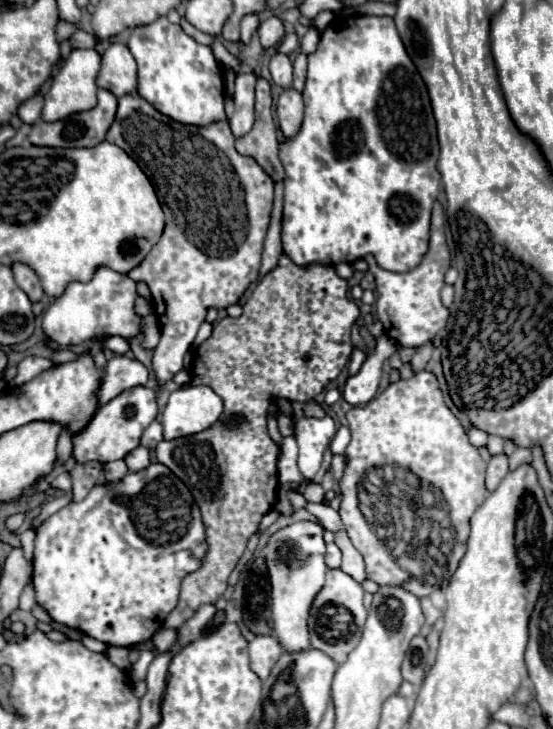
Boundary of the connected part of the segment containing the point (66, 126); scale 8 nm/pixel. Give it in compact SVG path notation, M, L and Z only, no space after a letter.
M99 88L97 92L97 106L93 106L91 110L85 112L75 112L73 116L67 116L63 120L57 122L43 122L39 120L37 124L33 124L31 132L29 132L29 142L35 146L53 146L53 148L91 148L97 146L105 140L109 126L115 120L115 112L117 112L117 96L113 96L113 92Z

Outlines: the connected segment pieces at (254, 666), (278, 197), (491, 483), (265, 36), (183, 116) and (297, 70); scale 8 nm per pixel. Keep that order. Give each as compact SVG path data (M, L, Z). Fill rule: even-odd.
M261 634L255 636L249 642L249 658L251 658L251 670L265 680L271 674L273 664L279 660L283 648L279 644L279 640L271 634Z
M277 182L271 222L269 222L269 230L267 230L265 244L263 244L263 258L261 258L259 276L265 276L269 270L273 270L277 266L279 256L283 254L283 248L281 248L281 210L283 210L283 182Z
M507 454L491 456L491 460L487 464L487 480L485 480L487 490L497 488L497 484L505 478L507 472L509 472L509 468L507 468Z
M275 16L267 18L261 26L259 26L259 38L261 38L261 46L263 48L273 48L277 46L285 36L285 28L283 22Z
M159 16L151 24L133 28L127 48L137 62L137 94L161 114L195 126L225 120L223 68L209 46L195 42L179 24L171 24L165 16Z
M299 52L295 62L293 62L293 88L295 90L303 92L305 76L307 76L307 56L303 52Z

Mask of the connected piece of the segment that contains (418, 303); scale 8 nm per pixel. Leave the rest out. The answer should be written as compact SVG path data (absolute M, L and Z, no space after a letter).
M439 202L433 206L431 216L431 238L429 238L429 250L423 256L423 260L417 264L417 268L409 272L389 272L383 270L373 256L365 256L365 262L369 264L369 270L375 276L377 282L377 318L387 326L387 334L401 346L401 348L417 348L419 342L425 344L431 340L439 330L445 328L449 318L449 308L441 302L441 288L443 288L443 276L449 268L451 254L445 244L445 214Z

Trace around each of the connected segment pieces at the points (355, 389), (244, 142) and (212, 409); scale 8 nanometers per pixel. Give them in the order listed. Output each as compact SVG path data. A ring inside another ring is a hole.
M381 336L377 340L377 348L367 356L357 376L347 378L347 384L343 388L343 398L351 404L367 404L375 398L379 380L383 376L381 364L387 360L393 352L397 352L395 342L389 336Z
M263 78L257 80L257 100L255 100L255 124L253 128L235 140L235 148L243 156L251 156L265 170L265 174L277 182L283 180L283 166L279 160L277 128L271 116L271 86Z
M189 386L171 392L163 410L165 440L197 434L217 422L223 412L223 400L207 386Z

